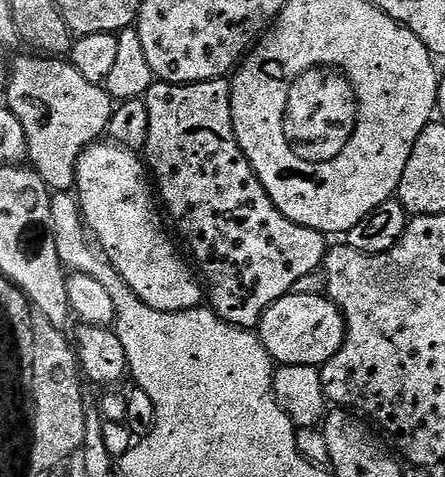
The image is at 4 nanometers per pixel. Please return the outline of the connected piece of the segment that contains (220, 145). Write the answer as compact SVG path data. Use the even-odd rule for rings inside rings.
M225 79L190 85L168 85L166 81L157 81L143 98L149 112L143 157L155 182L160 204L167 217L169 212L171 225L173 220L177 228L176 236L182 242L185 240L193 252L192 260L203 278L208 308L227 324L253 331L258 328L262 315L271 303L291 293L294 284L303 275L311 275L324 266L327 237L324 233L287 219L275 207L237 142L230 92L230 82Z

